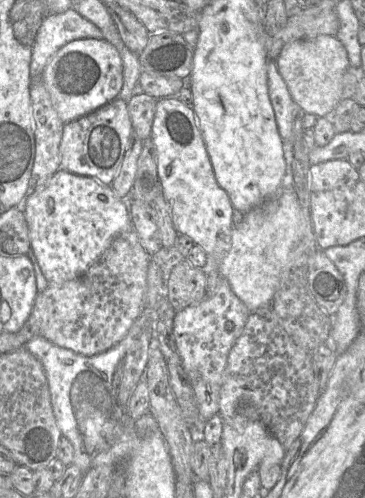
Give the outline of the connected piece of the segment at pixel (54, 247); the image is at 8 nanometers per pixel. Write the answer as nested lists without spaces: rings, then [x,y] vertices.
[[[61,169],[44,186],[29,192],[22,207],[31,249],[49,285],[83,275],[121,233],[133,228],[130,204],[118,198],[112,186]]]

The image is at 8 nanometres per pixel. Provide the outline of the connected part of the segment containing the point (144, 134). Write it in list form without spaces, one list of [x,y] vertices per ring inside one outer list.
[[[149,94],[133,95],[127,103],[133,133],[143,142],[151,137],[158,99]]]

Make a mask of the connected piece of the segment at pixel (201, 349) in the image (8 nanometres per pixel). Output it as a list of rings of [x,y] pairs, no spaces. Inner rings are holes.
[[[223,277],[213,295],[206,296],[200,302],[176,312],[175,341],[182,368],[193,387],[200,416],[204,422],[220,413],[220,392],[228,356],[241,335],[250,313]]]

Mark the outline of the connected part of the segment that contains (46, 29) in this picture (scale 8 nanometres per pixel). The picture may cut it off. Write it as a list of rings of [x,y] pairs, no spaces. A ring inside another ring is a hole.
[[[74,7],[63,13],[47,15],[31,49],[31,83],[35,78],[42,78],[49,60],[61,47],[73,40],[85,38],[104,39],[102,31]]]

